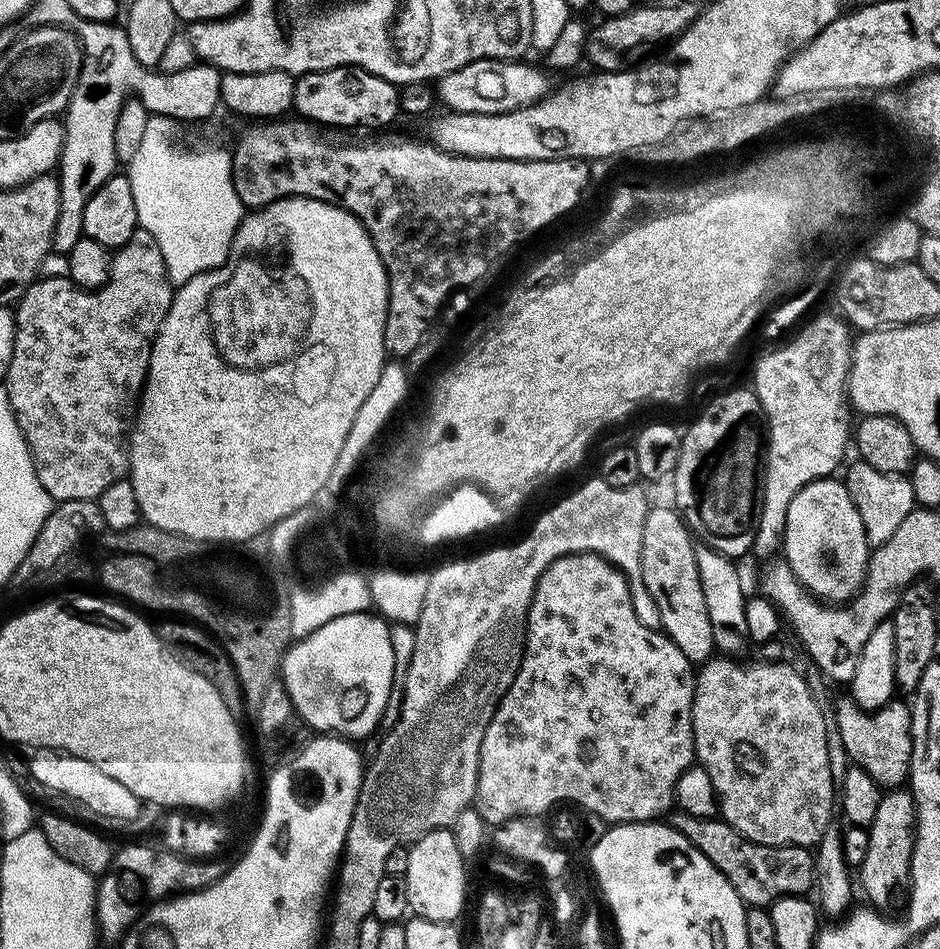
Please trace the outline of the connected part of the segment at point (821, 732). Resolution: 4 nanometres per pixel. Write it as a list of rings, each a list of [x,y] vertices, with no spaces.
[[[723,654],[717,655],[711,660],[704,661],[699,665],[696,672],[696,689],[694,690],[694,702],[692,703],[692,729],[694,730],[694,746],[696,747],[696,760],[699,767],[706,770],[706,774],[710,778],[710,782],[714,786],[718,797],[718,812],[722,819],[730,825],[734,830],[738,830],[738,834],[742,834],[745,840],[753,840],[755,844],[765,844],[766,846],[798,846],[799,848],[811,849],[819,844],[820,840],[833,827],[832,811],[838,808],[838,788],[832,779],[832,771],[830,770],[830,754],[828,753],[828,735],[826,734],[826,722],[824,721],[824,711],[818,706],[818,702],[814,702],[814,694],[810,694],[810,686],[808,685],[805,673],[802,671],[795,672],[788,664],[771,664],[768,660],[752,660],[749,664],[743,664],[743,659],[729,658]]]

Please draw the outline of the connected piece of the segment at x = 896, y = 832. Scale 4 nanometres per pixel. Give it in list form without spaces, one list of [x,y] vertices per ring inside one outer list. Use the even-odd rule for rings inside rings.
[[[888,790],[881,795],[878,815],[867,828],[870,846],[866,850],[866,862],[858,870],[858,884],[868,895],[867,903],[873,909],[884,910],[892,900],[900,880],[907,881],[912,867],[912,847],[916,844],[914,825],[916,823],[916,801],[911,791]]]

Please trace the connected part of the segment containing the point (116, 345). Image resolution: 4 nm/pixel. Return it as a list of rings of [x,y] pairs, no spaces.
[[[137,227],[136,233],[130,238],[130,242],[126,242],[112,257],[112,273],[110,274],[110,282],[106,286],[95,290],[89,290],[86,288],[79,288],[76,284],[73,284],[67,276],[54,276],[37,279],[28,289],[25,290],[23,296],[20,297],[18,303],[14,308],[14,315],[16,318],[16,333],[14,334],[14,354],[10,358],[10,366],[8,367],[8,375],[3,377],[2,387],[8,392],[8,401],[12,407],[12,413],[14,418],[18,422],[18,426],[22,430],[24,440],[28,444],[28,449],[32,452],[32,461],[36,467],[36,473],[38,474],[38,480],[42,482],[42,486],[52,495],[53,501],[59,502],[61,500],[95,500],[99,501],[102,490],[106,490],[106,486],[114,486],[114,482],[125,479],[129,475],[130,465],[128,463],[128,453],[130,451],[130,429],[134,424],[134,417],[138,411],[138,401],[140,393],[144,391],[144,382],[148,379],[148,359],[152,353],[152,342],[156,338],[156,331],[162,326],[162,322],[166,318],[166,314],[170,310],[172,305],[172,293],[174,291],[174,285],[171,280],[168,279],[168,271],[166,270],[166,258],[162,258],[162,246],[158,244],[158,238],[154,234],[150,234],[147,230],[141,227]]]

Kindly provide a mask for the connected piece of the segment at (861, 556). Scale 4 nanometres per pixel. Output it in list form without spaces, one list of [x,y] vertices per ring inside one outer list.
[[[821,478],[802,486],[786,510],[783,559],[794,570],[796,580],[813,596],[835,605],[854,599],[868,573],[870,545],[862,514],[848,493],[843,479]]]

